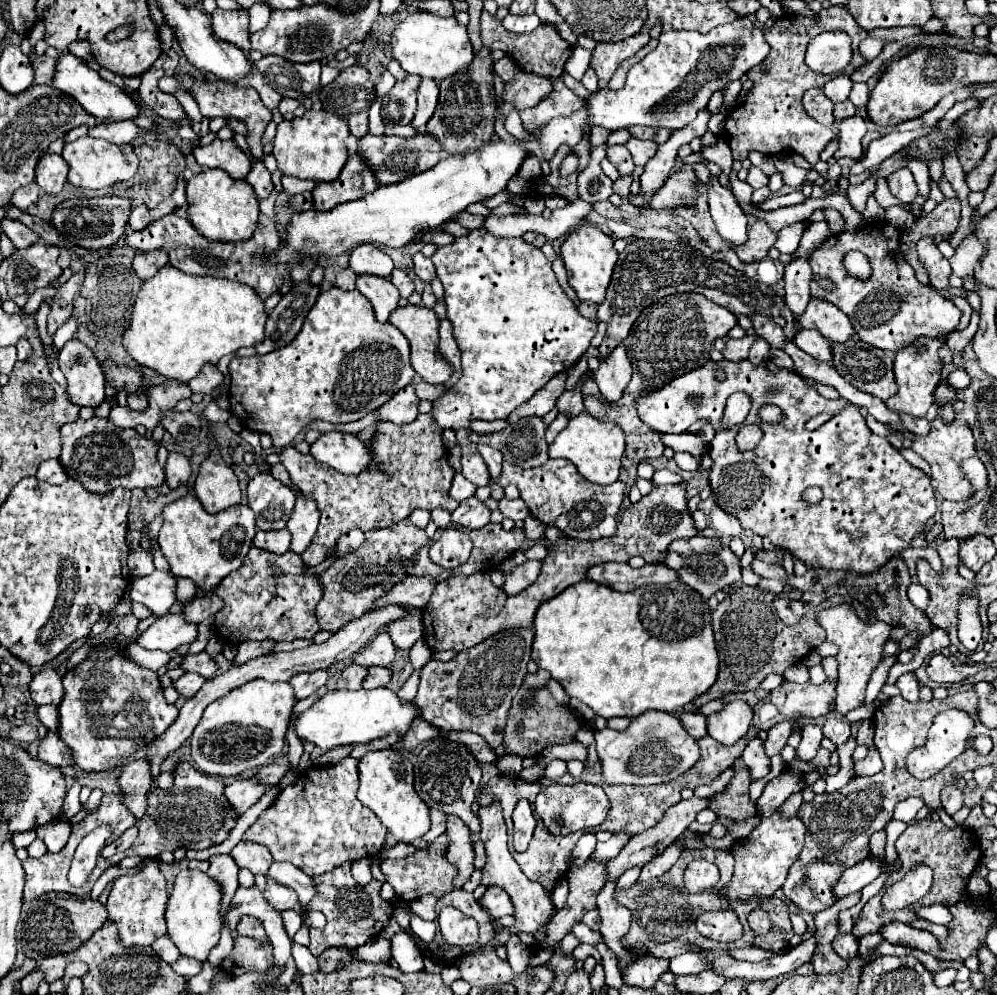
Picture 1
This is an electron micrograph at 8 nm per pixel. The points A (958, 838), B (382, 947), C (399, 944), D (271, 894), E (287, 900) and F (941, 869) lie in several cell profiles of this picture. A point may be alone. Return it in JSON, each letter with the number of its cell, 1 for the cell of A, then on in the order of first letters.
{"A":1,"B":2,"C":3,"D":4,"E":4,"F":1}

